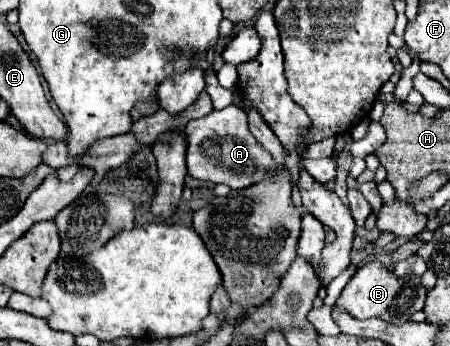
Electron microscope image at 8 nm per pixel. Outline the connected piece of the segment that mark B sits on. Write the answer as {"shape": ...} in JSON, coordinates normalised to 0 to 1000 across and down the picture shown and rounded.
{"shape":[[[829,751],[784,792],[784,803],[762,832],[749,884],[776,896],[776,908],[784,908],[789,919],[847,919],[873,936],[896,936],[913,919],[913,908],[940,896],[944,855],[949,832],[936,821],[936,798],[904,792],[891,803],[869,786],[851,757]]]}

